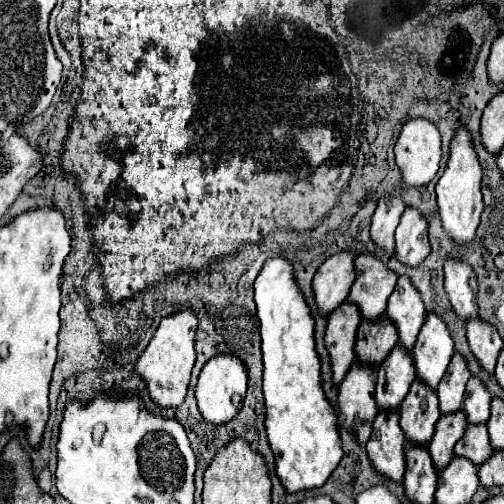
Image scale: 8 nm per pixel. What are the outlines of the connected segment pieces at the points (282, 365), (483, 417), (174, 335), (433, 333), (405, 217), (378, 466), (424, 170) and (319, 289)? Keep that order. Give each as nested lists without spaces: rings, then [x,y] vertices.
[[[268,260],[254,282],[264,356],[266,434],[276,460],[276,476],[288,494],[324,486],[342,458],[336,412],[320,386],[320,360],[314,350],[314,320],[294,286],[290,262]]]
[[[472,376],[466,384],[464,396],[464,412],[468,416],[468,424],[486,424],[490,418],[490,400],[492,396],[480,382],[480,378]]]
[[[184,310],[168,318],[162,318],[156,334],[152,336],[150,344],[146,346],[146,350],[142,352],[142,356],[134,366],[134,374],[144,380],[150,400],[158,408],[176,408],[178,404],[184,402],[188,382],[190,382],[190,372],[196,360],[196,352],[194,352],[196,326],[198,326],[198,318],[192,310]]]
[[[428,314],[412,350],[416,378],[422,380],[422,384],[426,384],[430,390],[436,390],[452,360],[452,354],[454,342],[446,324],[436,314]]]
[[[406,208],[396,228],[396,258],[406,266],[420,266],[428,254],[428,222],[416,208]]]
[[[380,412],[374,420],[372,436],[366,442],[366,452],[374,470],[398,484],[404,476],[404,444],[406,438],[398,424],[398,412]]]
[[[410,120],[400,132],[394,154],[402,182],[412,188],[422,188],[440,168],[442,150],[438,128],[428,120]]]
[[[348,252],[330,256],[316,272],[312,280],[314,302],[322,318],[328,318],[338,304],[346,302],[350,286],[354,282],[354,258]]]

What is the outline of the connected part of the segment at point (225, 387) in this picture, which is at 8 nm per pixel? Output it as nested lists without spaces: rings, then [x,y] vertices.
[[[218,354],[214,356],[200,372],[198,376],[198,384],[196,384],[196,400],[198,400],[198,408],[202,412],[202,418],[214,426],[220,424],[228,424],[232,418],[236,418],[236,414],[242,408],[242,400],[246,394],[246,384],[248,384],[248,376],[246,376],[246,368],[244,364],[230,356],[230,354]]]

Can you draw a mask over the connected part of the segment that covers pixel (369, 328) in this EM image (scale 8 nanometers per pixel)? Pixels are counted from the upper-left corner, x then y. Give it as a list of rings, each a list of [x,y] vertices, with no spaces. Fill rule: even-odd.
[[[380,316],[378,322],[362,320],[354,348],[356,360],[360,364],[378,368],[378,364],[382,364],[382,360],[394,350],[396,344],[398,344],[398,332],[386,316]]]

